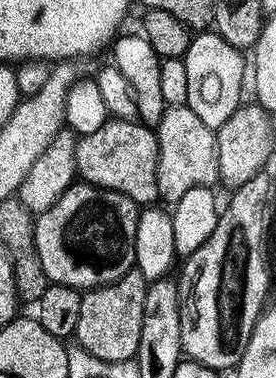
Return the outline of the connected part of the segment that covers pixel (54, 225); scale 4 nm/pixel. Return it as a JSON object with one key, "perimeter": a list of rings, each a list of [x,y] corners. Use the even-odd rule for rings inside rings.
{"perimeter":[[[89,183],[69,186],[52,208],[37,215],[34,243],[47,281],[85,292],[115,282],[135,267],[136,223],[140,206],[123,193]],[[90,278],[90,282],[82,282]]]}

